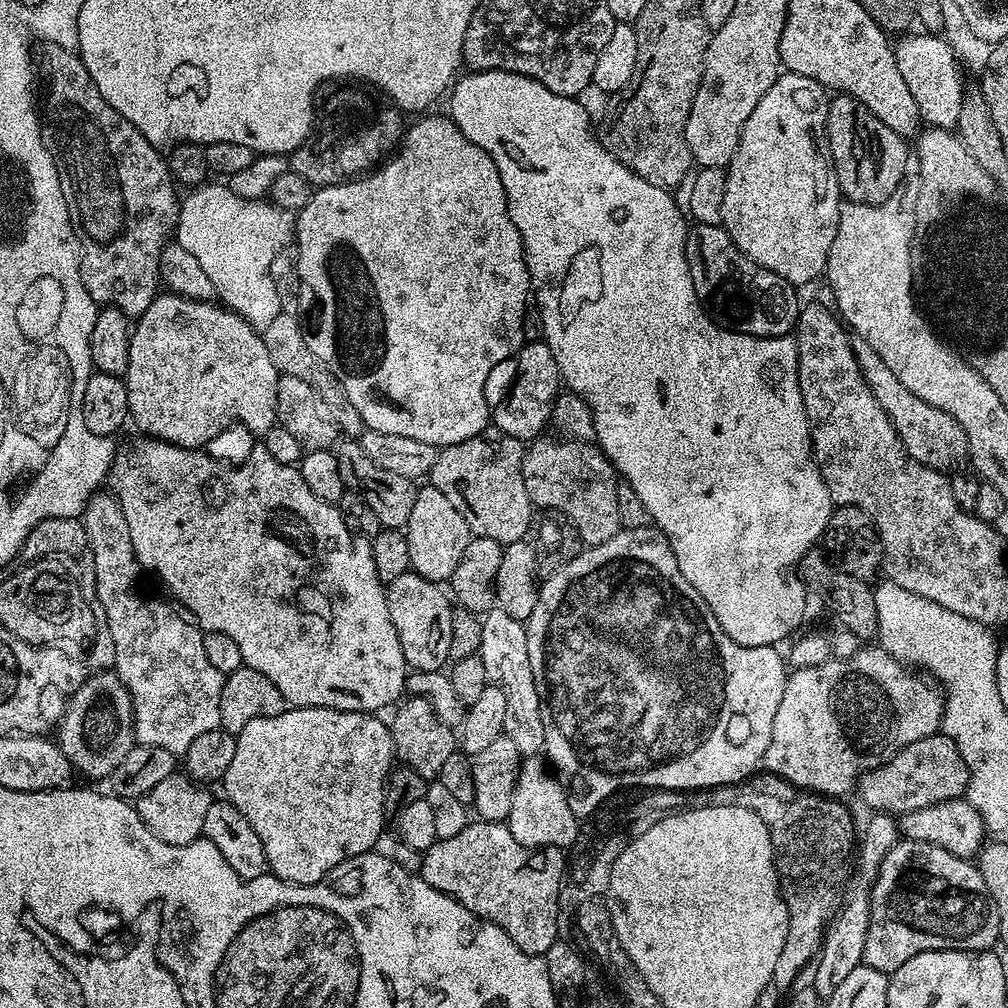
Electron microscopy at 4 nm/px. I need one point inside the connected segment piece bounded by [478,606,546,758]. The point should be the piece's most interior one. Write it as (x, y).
(504, 651)

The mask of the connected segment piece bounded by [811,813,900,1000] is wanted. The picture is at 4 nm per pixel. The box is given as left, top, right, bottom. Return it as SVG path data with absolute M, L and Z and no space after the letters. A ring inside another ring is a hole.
M873 813L866 824L862 840L854 860L848 884L844 890L843 901L835 918L829 923L817 956L811 980L812 987L822 1000L832 997L839 983L863 963L866 931L869 930L869 898L872 896L873 882L876 881L882 858L899 839L897 821L889 813Z

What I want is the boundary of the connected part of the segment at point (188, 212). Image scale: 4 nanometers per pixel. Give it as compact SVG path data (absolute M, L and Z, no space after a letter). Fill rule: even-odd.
M208 182L189 192L191 193L181 201L176 242L201 263L202 270L206 271L214 283L217 299L250 322L253 329L262 332L282 312L278 293L275 292L274 282L271 281L270 263L274 260L277 250L293 243L296 229L295 213L284 211L264 200L239 198L226 184L220 182Z

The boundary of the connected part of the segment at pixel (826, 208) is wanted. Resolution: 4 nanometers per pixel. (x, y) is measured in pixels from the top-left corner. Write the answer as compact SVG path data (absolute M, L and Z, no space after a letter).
M790 71L781 74L774 82L774 86L770 86L768 93L760 99L758 106L754 106L754 114L750 114L750 118L746 118L746 126L740 135L738 150L726 169L726 194L722 202L722 214L724 215L722 227L728 232L728 237L740 247L741 252L746 253L754 262L758 262L766 270L778 274L793 286L808 284L819 272L821 275L827 269L830 246L834 246L834 234L838 230L842 197L836 181L836 171L828 154L828 136L824 133L829 101L829 97L824 96L824 94L826 94L826 88L814 78L803 77L802 74Z

